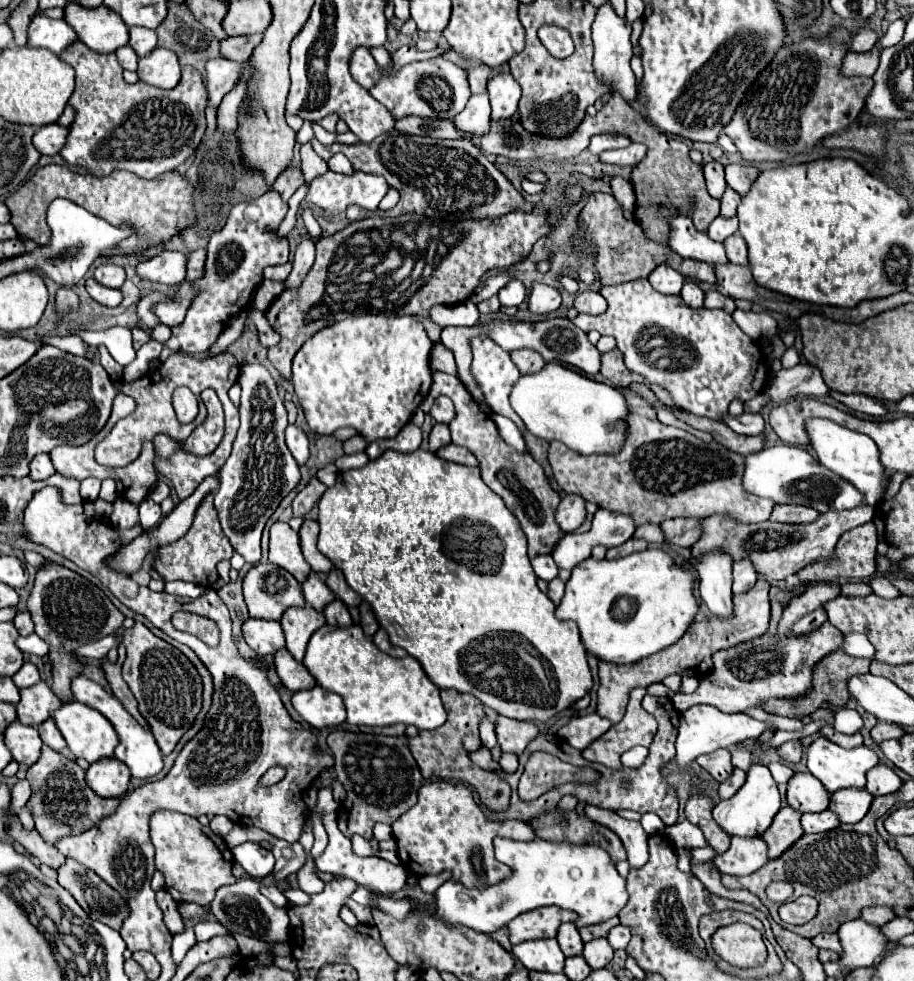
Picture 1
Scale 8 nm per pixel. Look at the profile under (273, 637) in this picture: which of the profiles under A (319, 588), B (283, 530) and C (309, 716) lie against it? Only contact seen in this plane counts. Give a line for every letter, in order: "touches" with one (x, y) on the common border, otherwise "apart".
A: apart
B: apart
C: apart

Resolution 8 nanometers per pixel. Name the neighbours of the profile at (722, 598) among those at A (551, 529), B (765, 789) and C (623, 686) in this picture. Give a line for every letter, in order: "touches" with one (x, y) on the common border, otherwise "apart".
A: apart
B: apart
C: touches (733, 612)

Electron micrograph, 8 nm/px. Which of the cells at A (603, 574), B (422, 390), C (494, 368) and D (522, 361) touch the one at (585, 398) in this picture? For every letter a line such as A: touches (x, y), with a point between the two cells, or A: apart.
A: apart
B: apart
C: touches (512, 406)
D: touches (536, 372)

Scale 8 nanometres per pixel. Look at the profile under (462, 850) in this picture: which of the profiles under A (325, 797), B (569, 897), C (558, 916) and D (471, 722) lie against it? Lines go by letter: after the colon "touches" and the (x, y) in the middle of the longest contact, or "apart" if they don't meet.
A: touches (404, 866)
B: touches (496, 859)
C: apart
D: touches (451, 780)

